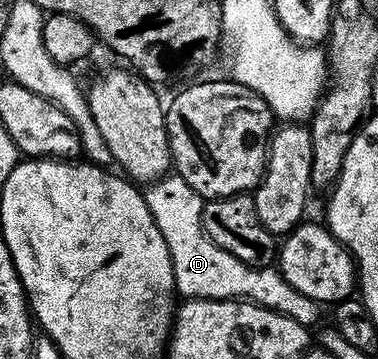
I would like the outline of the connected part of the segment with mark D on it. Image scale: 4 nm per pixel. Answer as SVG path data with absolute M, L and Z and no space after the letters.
M172 172L163 178L155 179L143 191L146 204L162 232L168 245L172 261L172 281L177 295L184 294L189 298L213 298L214 300L247 300L257 306L265 306L277 310L279 314L299 315L304 306L302 321L305 326L312 328L320 318L321 303L312 298L302 297L292 285L280 274L279 269L272 266L247 266L238 260L226 248L218 248L214 240L204 231L202 212L205 198L198 196L186 180Z

